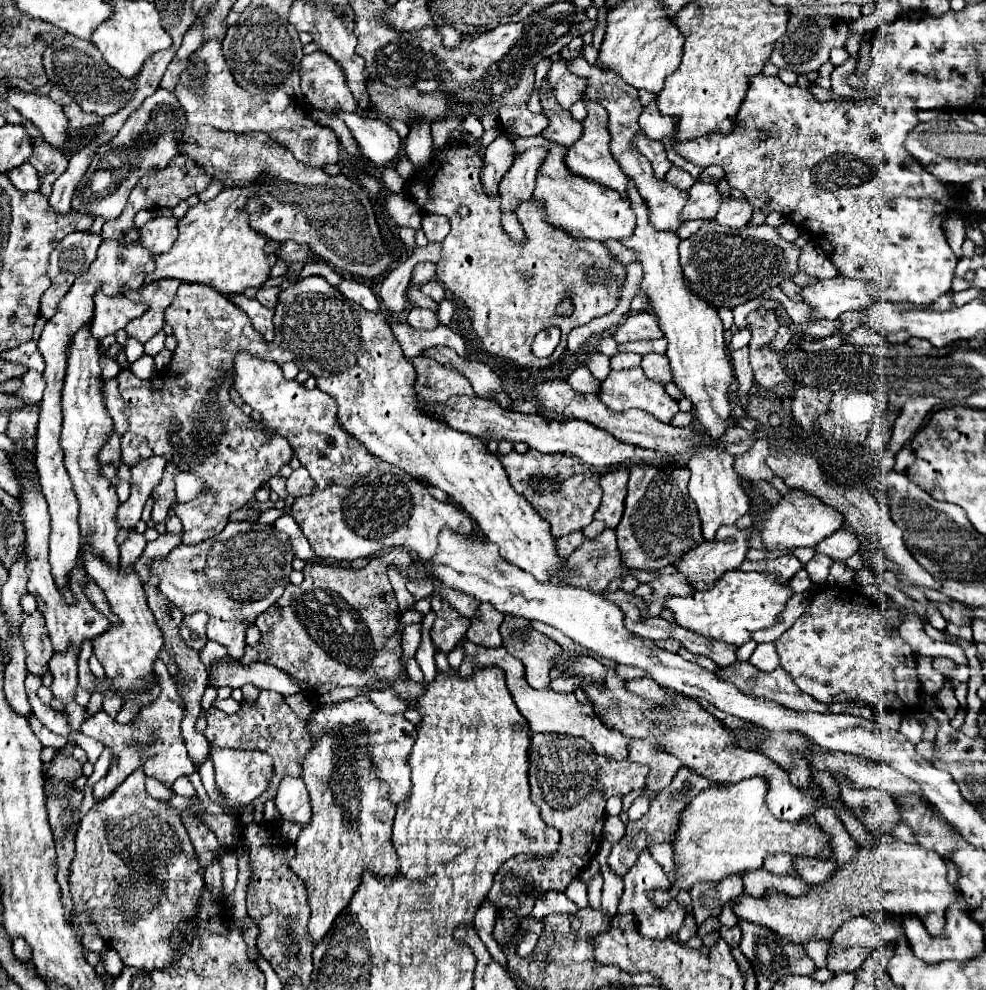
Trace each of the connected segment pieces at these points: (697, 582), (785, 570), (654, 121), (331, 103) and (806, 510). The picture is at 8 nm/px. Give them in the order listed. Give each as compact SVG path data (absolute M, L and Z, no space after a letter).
M722 526L718 530L718 536L714 542L702 542L700 546L696 546L694 550L686 552L674 566L678 570L678 574L682 574L688 584L694 590L706 590L714 578L718 578L720 574L728 572L728 570L738 570L738 566L744 562L746 558L746 550L748 550L748 538L750 538L752 530L738 530L736 526Z
M788 554L788 556L780 556L780 558L772 558L772 560L762 560L762 562L750 562L746 560L740 570L742 572L762 572L762 574L774 574L778 578L778 582L786 584L790 582L790 578L802 568L802 562Z
M650 104L644 108L644 112L640 114L638 120L642 132L652 138L652 140L662 140L664 136L672 136L674 138L674 126L676 126L676 118L670 116L662 116L656 108L656 104Z
M322 52L306 54L300 62L300 88L310 106L326 112L356 112L356 100L346 88L342 68Z
M794 488L782 494L778 504L762 508L762 514L758 516L758 532L762 536L762 544L766 550L788 550L788 548L798 548L798 546L816 546L820 540L840 530L842 522L844 522L842 512Z

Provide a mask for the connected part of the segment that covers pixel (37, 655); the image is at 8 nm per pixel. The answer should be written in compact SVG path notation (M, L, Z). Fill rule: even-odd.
M38 610L32 614L22 612L22 646L26 650L26 666L32 674L46 674L48 672L48 660L52 658L54 650L48 638L42 638L42 632L46 632L46 620Z

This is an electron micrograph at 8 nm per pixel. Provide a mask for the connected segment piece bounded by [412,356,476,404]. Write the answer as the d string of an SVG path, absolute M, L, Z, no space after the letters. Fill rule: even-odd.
M416 356L412 358L412 364L418 372L418 392L428 402L448 404L454 396L476 396L470 382L462 378L452 366L442 366L432 358Z

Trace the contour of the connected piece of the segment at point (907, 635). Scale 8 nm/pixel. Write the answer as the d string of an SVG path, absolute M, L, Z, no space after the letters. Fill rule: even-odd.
M901 612L902 624L899 632L910 645L914 654L925 657L946 657L958 664L967 664L967 658L961 648L941 641L933 641L924 631L919 617Z

